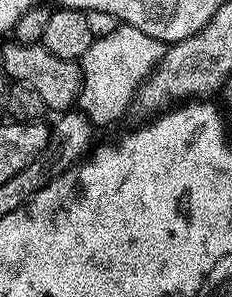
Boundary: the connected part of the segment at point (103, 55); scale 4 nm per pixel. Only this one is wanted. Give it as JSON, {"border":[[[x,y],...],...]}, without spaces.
{"border":[[[122,23],[109,35],[94,38],[87,53],[79,60],[82,79],[77,105],[81,113],[97,127],[121,118],[132,103],[137,89],[144,86],[153,68],[164,58],[166,50],[166,44],[157,38]]]}

